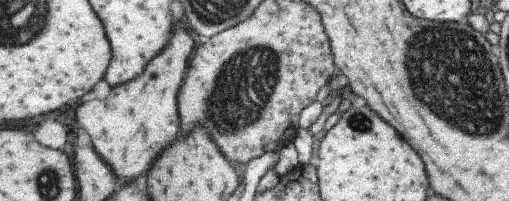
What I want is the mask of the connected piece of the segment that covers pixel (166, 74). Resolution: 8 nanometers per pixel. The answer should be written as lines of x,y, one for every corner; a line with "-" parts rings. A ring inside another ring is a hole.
178,20
168,47
148,64
139,78
113,87
106,99
93,98
75,107
79,128
88,133
94,149
108,161
121,184
130,183
132,179
145,182
152,163
180,136
178,95
194,51
194,39

